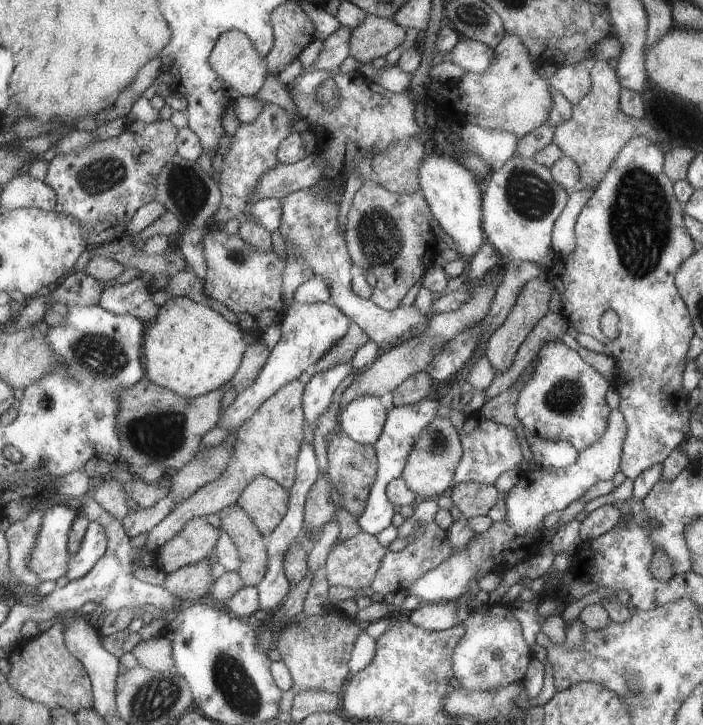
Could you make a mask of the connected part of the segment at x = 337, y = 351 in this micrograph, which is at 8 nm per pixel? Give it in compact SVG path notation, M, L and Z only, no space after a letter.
M358 324L350 326L349 333L347 333L341 341L336 342L333 349L331 349L321 361L316 362L316 365L309 369L310 376L314 376L314 373L330 370L330 368L334 368L336 364L351 363L356 351L362 348L368 341L369 337Z

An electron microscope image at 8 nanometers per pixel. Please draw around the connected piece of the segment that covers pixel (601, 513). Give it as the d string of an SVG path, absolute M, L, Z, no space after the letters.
M616 504L600 506L588 514L580 524L580 539L583 541L583 545L603 537L606 532L613 530L621 518L622 512Z

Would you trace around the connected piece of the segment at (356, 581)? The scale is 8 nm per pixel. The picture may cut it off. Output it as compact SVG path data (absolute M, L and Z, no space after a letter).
M358 532L353 538L332 548L326 562L326 579L329 587L345 587L362 590L370 587L386 550L366 532Z

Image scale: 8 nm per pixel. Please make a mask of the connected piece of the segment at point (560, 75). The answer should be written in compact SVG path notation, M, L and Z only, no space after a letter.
M582 61L567 66L558 66L550 76L549 86L560 92L570 104L578 104L586 94L590 93L592 75L589 73L589 63Z

